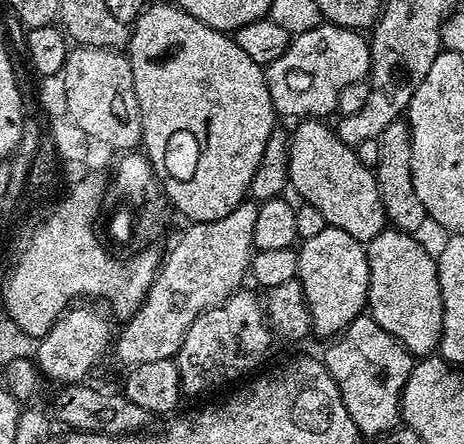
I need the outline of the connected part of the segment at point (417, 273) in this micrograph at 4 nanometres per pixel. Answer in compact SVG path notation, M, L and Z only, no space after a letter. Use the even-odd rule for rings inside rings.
M394 226L383 229L377 238L366 245L369 262L369 290L367 291L366 311L397 342L407 347L412 357L422 358L432 355L438 349L441 330L443 329L443 303L441 302L441 286L439 285L439 265L436 257L431 256L415 241L410 232L401 232Z

